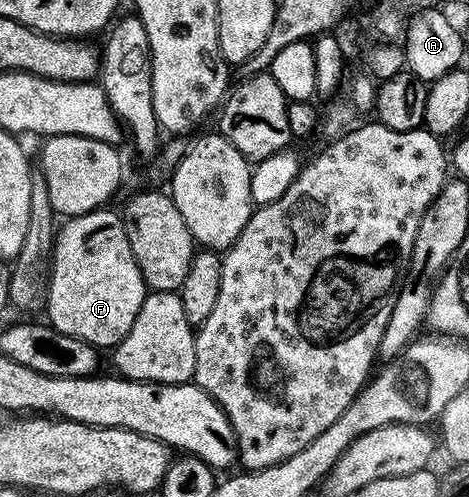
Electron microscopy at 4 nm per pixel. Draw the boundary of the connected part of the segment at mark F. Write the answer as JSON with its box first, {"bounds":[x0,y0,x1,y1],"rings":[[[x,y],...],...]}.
{"bounds":[46,207,150,351],"rings":[[[101,207],[90,211],[86,215],[78,215],[77,217],[69,217],[67,220],[55,230],[55,245],[50,252],[50,262],[52,261],[52,271],[50,267],[50,276],[47,278],[47,298],[46,298],[46,317],[47,324],[56,328],[63,335],[74,336],[86,343],[93,345],[100,351],[111,350],[122,339],[126,339],[126,331],[130,331],[130,327],[134,327],[134,319],[138,319],[138,311],[142,311],[142,303],[148,296],[150,290],[144,284],[144,276],[138,267],[138,263],[134,259],[134,251],[130,251],[130,239],[126,239],[126,227],[124,226],[124,218],[119,212],[116,213],[112,207]]]}

